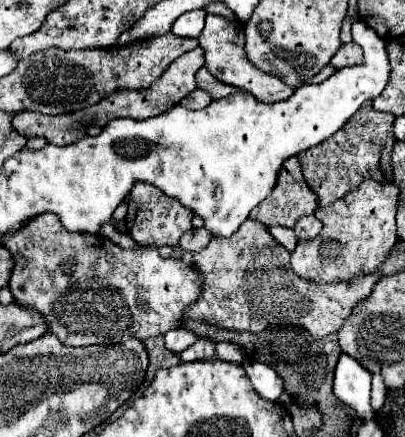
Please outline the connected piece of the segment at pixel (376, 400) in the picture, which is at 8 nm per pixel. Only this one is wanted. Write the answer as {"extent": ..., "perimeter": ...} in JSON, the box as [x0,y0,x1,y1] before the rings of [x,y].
{"extent":[371,373,387,411],"perimeter":[[[373,373],[373,389],[371,389],[371,407],[373,407],[373,411],[379,411],[383,407],[385,397],[387,397],[387,387],[385,387],[381,375]]]}

